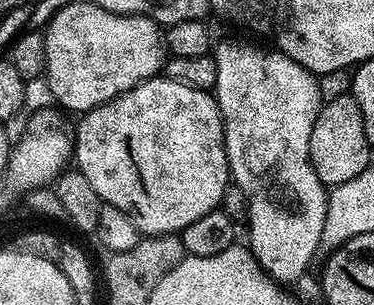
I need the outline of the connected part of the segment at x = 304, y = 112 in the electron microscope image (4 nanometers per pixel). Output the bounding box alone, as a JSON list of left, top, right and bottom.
[214,43,328,285]

